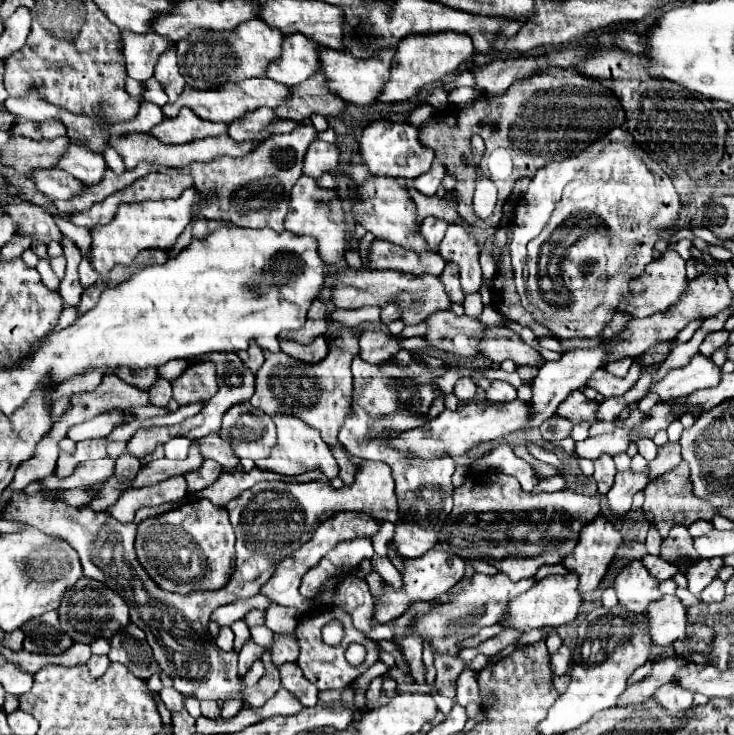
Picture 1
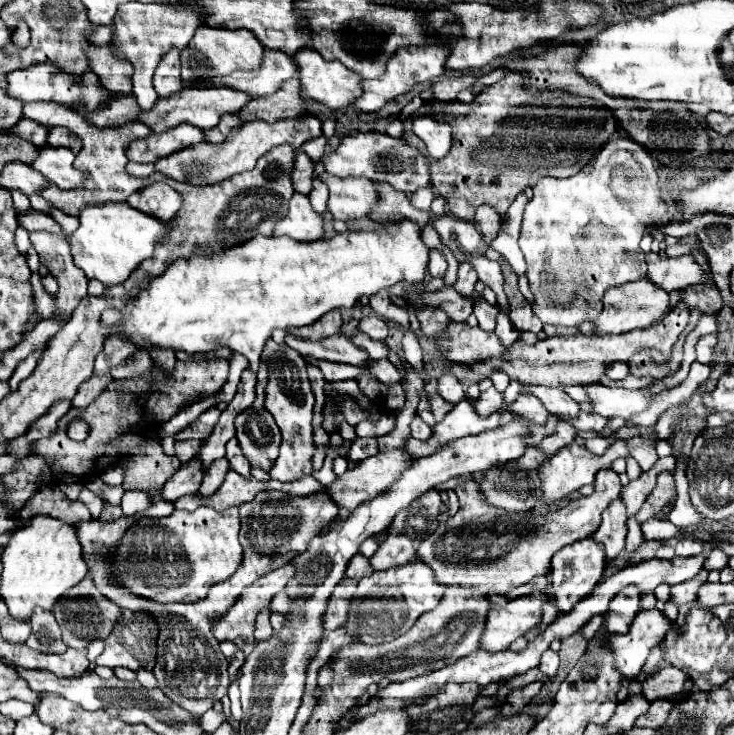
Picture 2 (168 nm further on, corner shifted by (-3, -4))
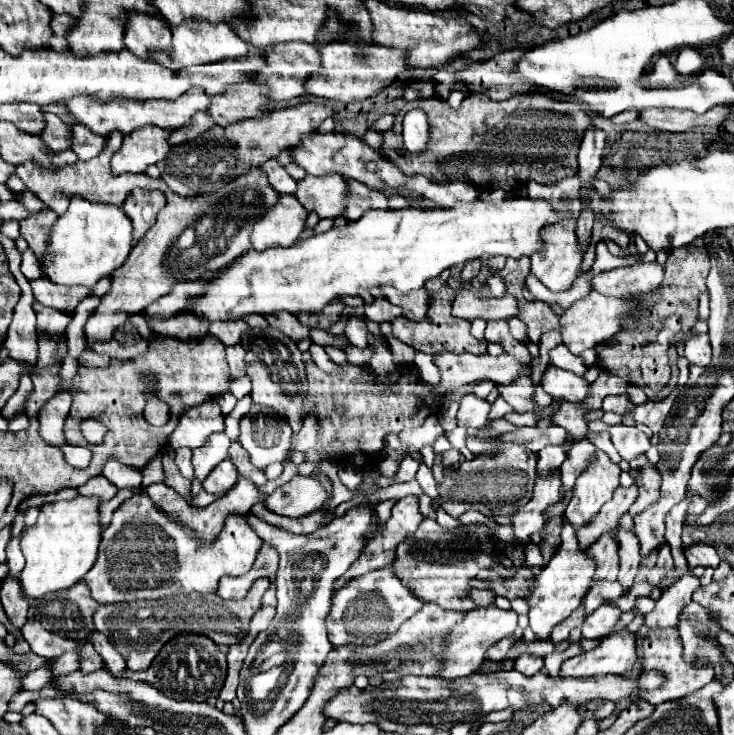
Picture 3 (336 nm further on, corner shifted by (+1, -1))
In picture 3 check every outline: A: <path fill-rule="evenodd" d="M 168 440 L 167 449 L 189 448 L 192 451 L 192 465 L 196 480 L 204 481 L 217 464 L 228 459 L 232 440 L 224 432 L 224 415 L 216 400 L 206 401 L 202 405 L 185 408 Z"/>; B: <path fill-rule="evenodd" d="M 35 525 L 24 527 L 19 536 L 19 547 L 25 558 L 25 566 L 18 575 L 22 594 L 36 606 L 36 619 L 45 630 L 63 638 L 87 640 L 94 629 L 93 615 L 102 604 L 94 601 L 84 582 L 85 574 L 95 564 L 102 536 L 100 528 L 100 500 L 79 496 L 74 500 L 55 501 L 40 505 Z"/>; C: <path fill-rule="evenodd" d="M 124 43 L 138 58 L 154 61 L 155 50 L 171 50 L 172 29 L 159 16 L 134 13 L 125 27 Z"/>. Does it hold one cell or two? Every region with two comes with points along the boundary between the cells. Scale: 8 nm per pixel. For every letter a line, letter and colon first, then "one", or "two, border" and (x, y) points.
A: two, border (223, 431), (214, 432), (202, 445), (191, 450)
B: two, border (83, 581), (80, 580), (67, 588), (50, 592), (32, 601)
C: one

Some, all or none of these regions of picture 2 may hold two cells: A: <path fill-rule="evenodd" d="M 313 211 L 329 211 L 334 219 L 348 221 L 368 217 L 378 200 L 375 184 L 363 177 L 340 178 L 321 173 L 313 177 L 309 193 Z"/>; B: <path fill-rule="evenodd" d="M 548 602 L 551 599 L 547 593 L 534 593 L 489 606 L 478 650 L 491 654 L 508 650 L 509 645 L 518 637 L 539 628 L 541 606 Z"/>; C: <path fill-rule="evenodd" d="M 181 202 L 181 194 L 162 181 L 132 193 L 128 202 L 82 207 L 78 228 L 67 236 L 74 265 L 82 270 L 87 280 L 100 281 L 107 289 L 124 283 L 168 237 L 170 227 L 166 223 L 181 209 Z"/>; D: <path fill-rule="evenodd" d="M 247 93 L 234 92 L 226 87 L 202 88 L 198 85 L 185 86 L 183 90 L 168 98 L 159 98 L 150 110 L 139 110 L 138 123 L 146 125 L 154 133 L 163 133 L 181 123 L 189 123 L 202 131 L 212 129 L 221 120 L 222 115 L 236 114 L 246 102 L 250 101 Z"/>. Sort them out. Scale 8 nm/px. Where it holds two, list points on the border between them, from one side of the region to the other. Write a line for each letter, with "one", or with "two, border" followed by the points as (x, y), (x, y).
A: two, border (318, 176), (328, 191), (327, 210)
B: one
C: two, border (127, 203), (141, 212), (154, 216), (165, 224)
D: one

